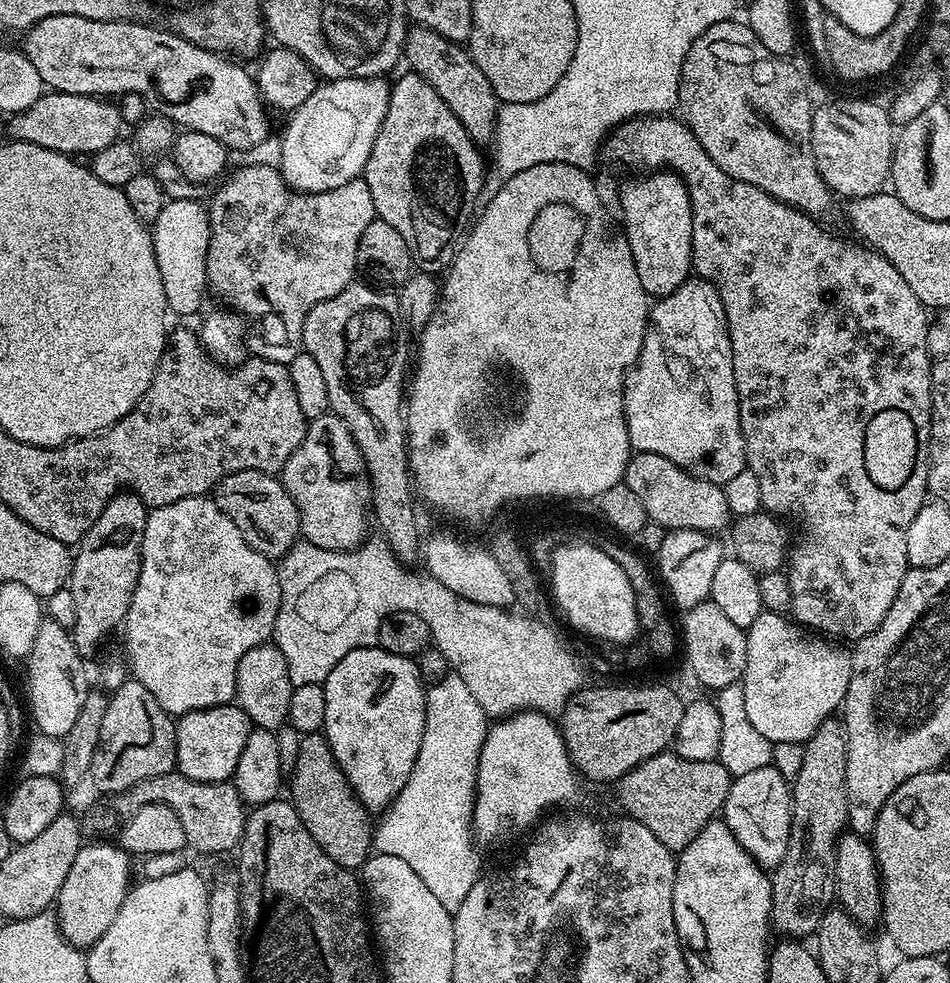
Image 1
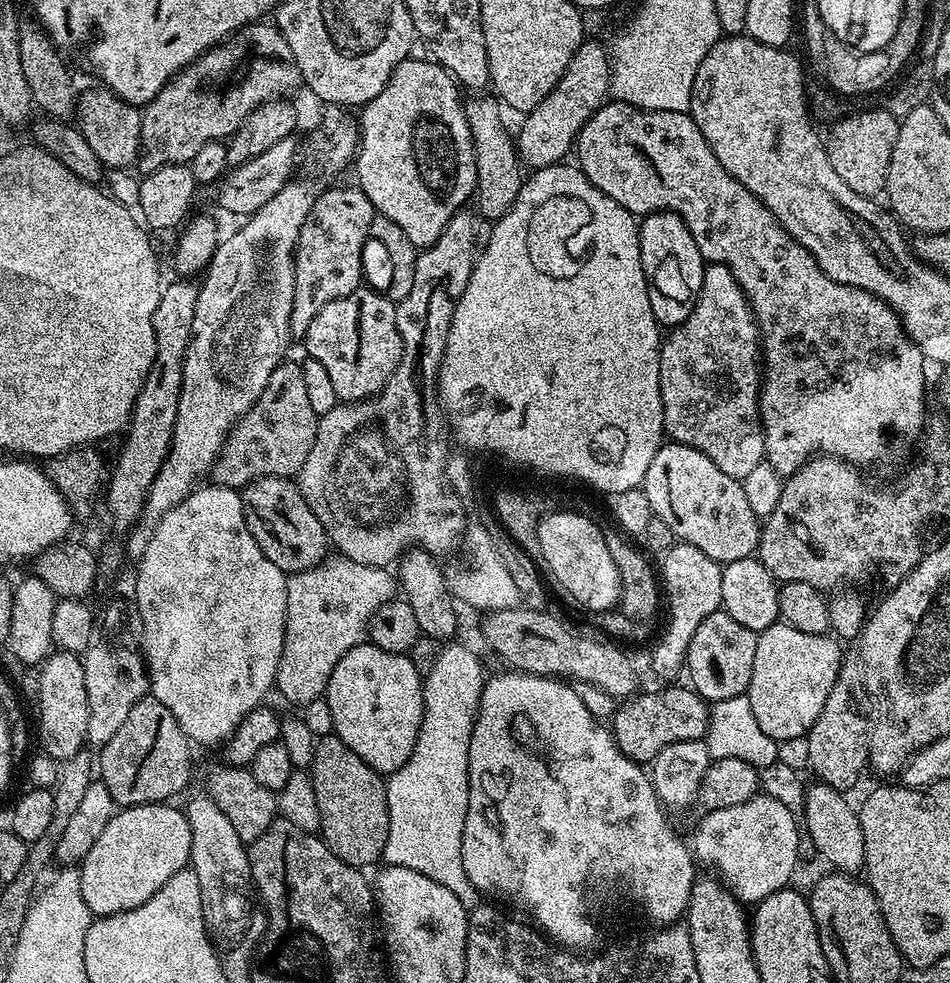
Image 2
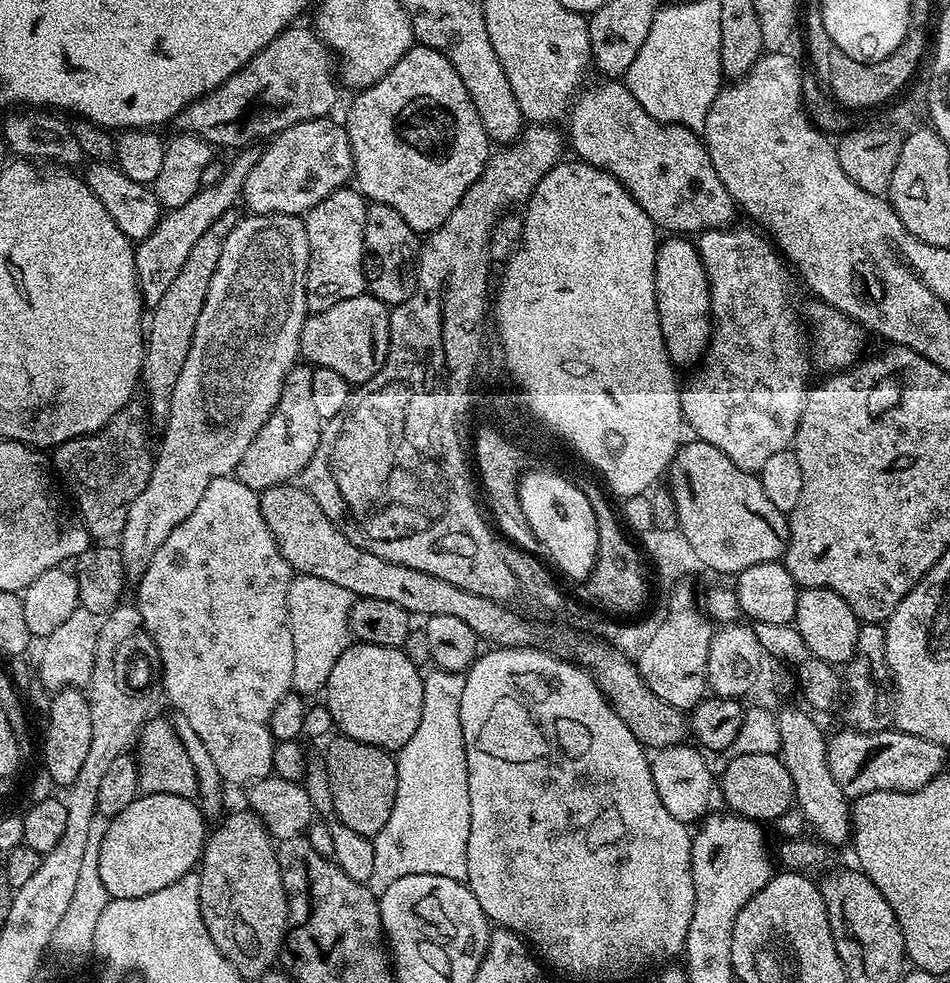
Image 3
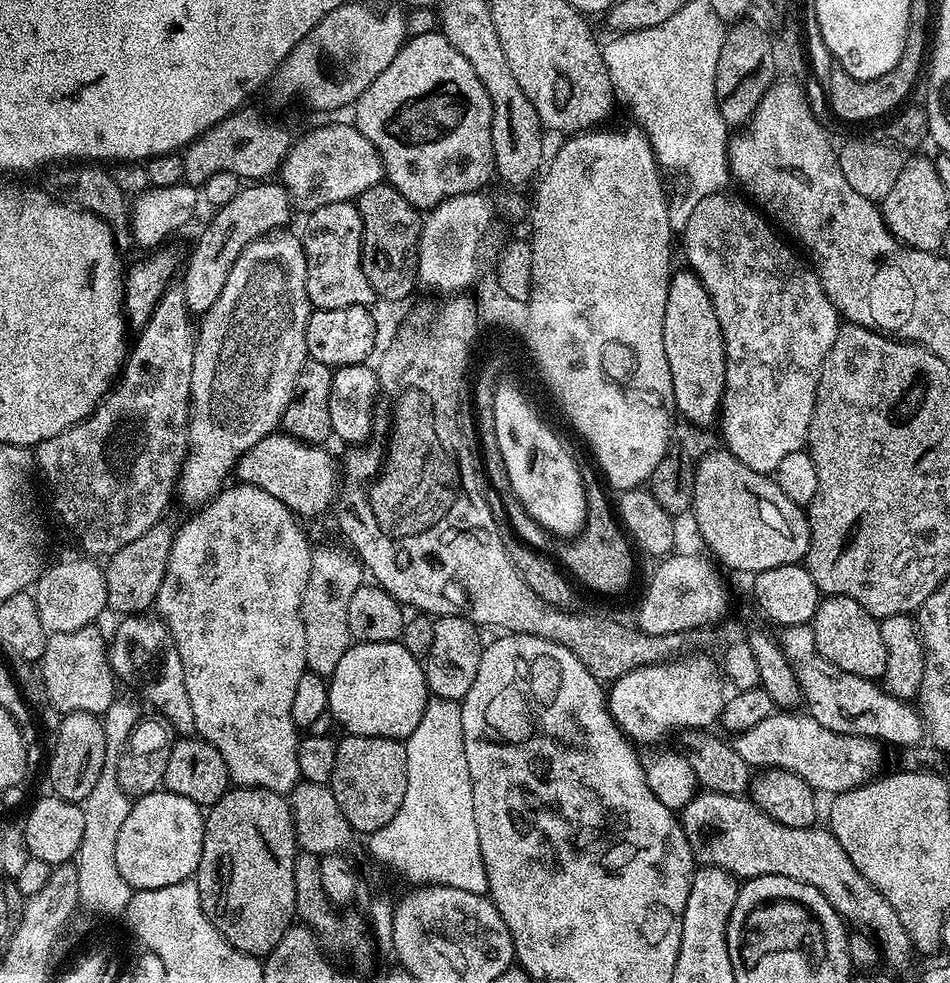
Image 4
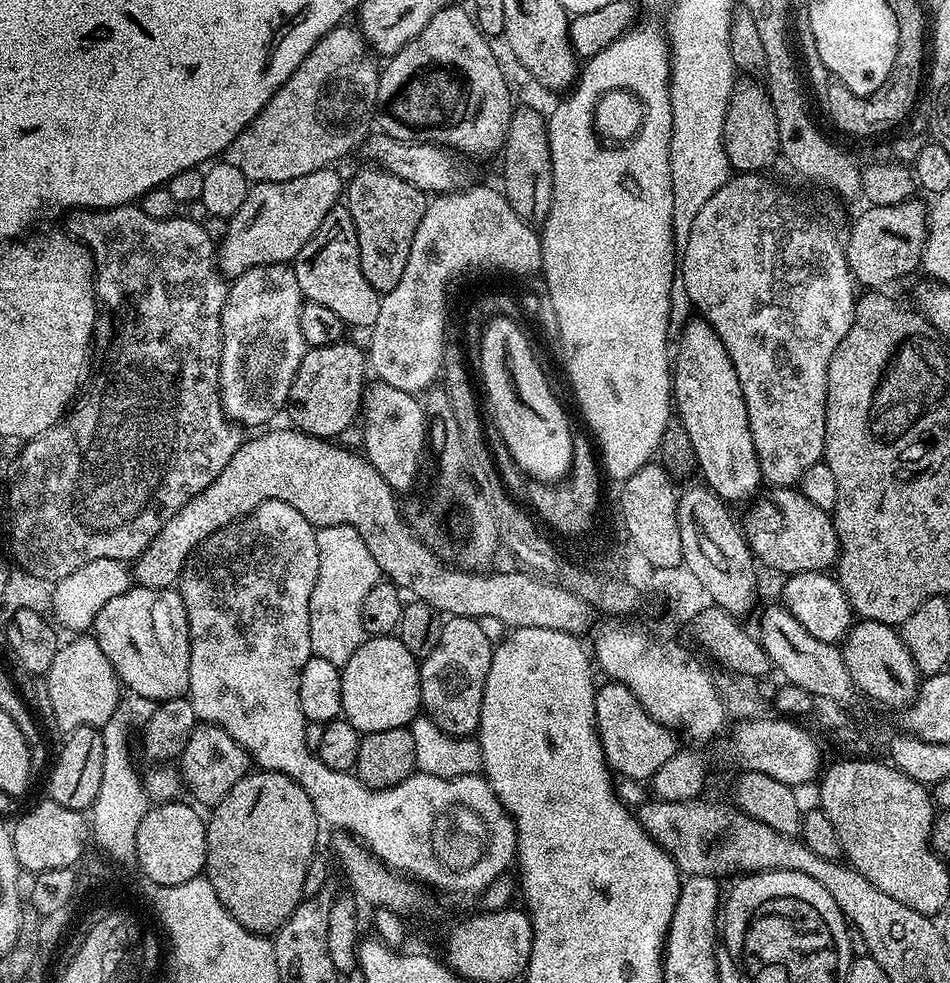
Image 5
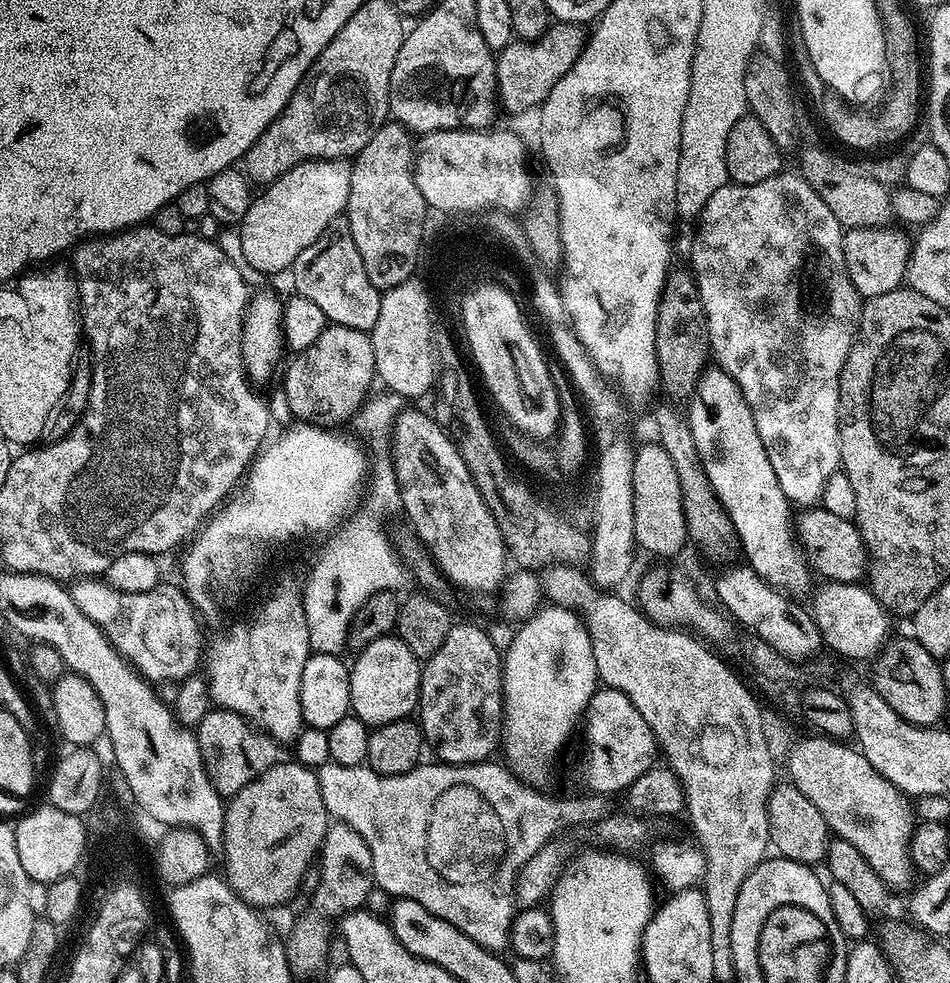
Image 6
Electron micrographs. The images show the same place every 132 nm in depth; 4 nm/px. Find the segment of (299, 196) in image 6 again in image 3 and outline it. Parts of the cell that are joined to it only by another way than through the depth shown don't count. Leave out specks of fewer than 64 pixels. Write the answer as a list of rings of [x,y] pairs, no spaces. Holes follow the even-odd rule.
[[[235,211],[224,214],[195,242],[194,248],[186,257],[177,278],[163,295],[162,300],[151,309],[150,323],[146,328],[146,351],[142,369],[142,388],[148,391],[147,411],[153,421],[167,421],[170,414],[170,398],[174,382],[178,382],[178,374],[182,374],[182,365],[186,363],[186,354],[190,354],[190,342],[194,338],[194,326],[198,326],[198,314],[202,314],[202,306],[206,302],[206,294],[210,290],[210,278],[214,278],[214,270],[218,270],[218,258],[222,258],[222,246],[238,223]]]

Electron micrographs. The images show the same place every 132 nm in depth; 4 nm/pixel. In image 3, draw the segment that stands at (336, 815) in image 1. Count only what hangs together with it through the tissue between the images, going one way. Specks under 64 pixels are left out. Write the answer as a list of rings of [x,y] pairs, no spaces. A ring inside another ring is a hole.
[[[343,734],[333,735],[327,744],[328,752],[323,753],[323,758],[328,767],[330,790],[334,794],[334,810],[337,811],[338,818],[358,834],[375,838],[382,830],[382,826],[386,826],[386,821],[390,819],[390,810],[394,810],[394,798],[398,794],[396,756],[384,748],[370,746],[366,742],[358,742]]]

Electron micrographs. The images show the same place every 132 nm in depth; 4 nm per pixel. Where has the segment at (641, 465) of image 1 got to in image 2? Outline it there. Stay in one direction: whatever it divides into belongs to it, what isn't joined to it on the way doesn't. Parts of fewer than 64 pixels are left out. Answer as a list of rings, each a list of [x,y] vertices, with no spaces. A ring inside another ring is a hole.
[[[675,442],[661,444],[646,469],[642,487],[652,514],[674,530],[677,541],[698,546],[706,558],[714,558],[721,566],[738,562],[738,558],[746,558],[759,549],[762,524],[754,510],[750,510],[743,483],[718,470],[694,446]]]

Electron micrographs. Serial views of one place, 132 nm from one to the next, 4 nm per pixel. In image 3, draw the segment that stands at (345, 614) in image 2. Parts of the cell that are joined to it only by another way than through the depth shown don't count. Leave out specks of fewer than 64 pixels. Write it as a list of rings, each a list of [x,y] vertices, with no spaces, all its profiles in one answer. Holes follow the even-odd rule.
[[[297,575],[288,591],[288,621],[294,638],[294,678],[292,686],[305,698],[328,687],[334,662],[350,647],[350,612],[354,601],[350,590],[326,582],[326,578]]]

